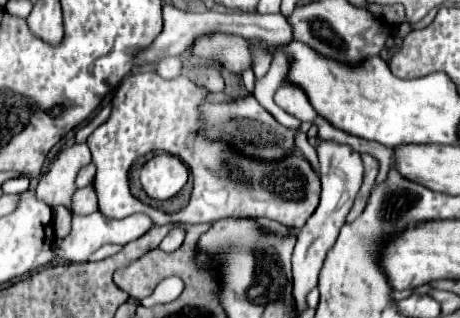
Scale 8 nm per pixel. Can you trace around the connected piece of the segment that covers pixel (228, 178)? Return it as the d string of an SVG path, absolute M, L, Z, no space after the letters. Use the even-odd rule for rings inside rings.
M157 72L129 74L119 84L111 100L111 116L87 138L93 164L97 166L93 188L99 200L99 212L107 218L125 218L129 214L143 212L151 216L155 224L207 224L227 216L255 216L299 230L319 204L321 182L317 172L297 148L287 160L263 164L241 156L223 142L199 138L199 104L205 96L207 90L195 86L189 78L179 76L163 80ZM155 150L181 158L193 174L191 200L175 214L163 214L137 198L121 198L121 186L127 186L127 174L135 158Z

